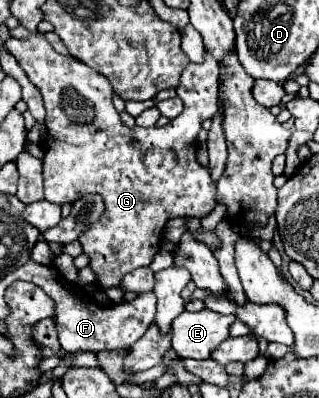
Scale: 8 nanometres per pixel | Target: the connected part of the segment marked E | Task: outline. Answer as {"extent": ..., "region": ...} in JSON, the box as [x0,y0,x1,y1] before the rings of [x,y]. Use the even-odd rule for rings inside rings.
{"extent":[171,309,237,359],"region":[[[211,309],[199,313],[183,311],[171,331],[171,345],[179,357],[209,359],[213,349],[229,337],[229,327],[237,315],[219,315]]]}

